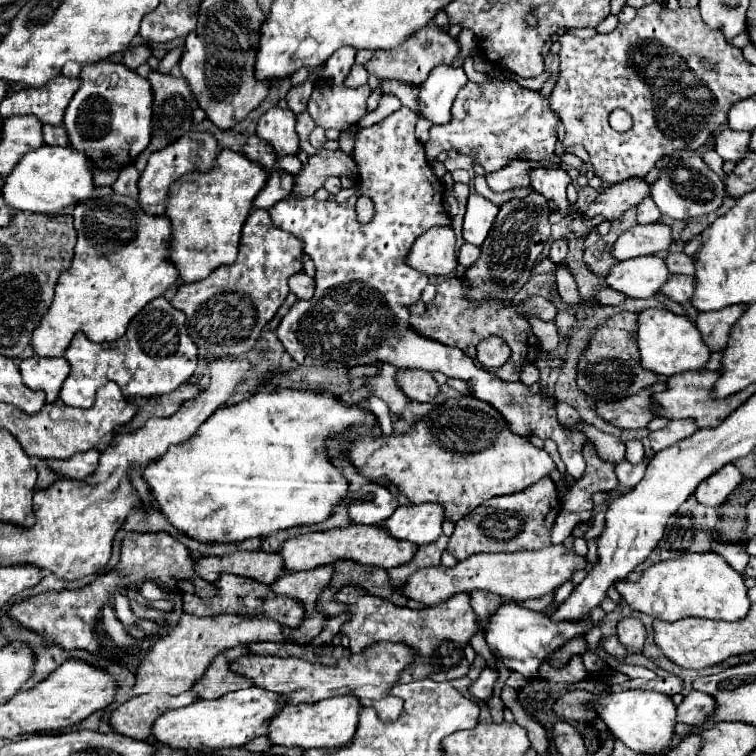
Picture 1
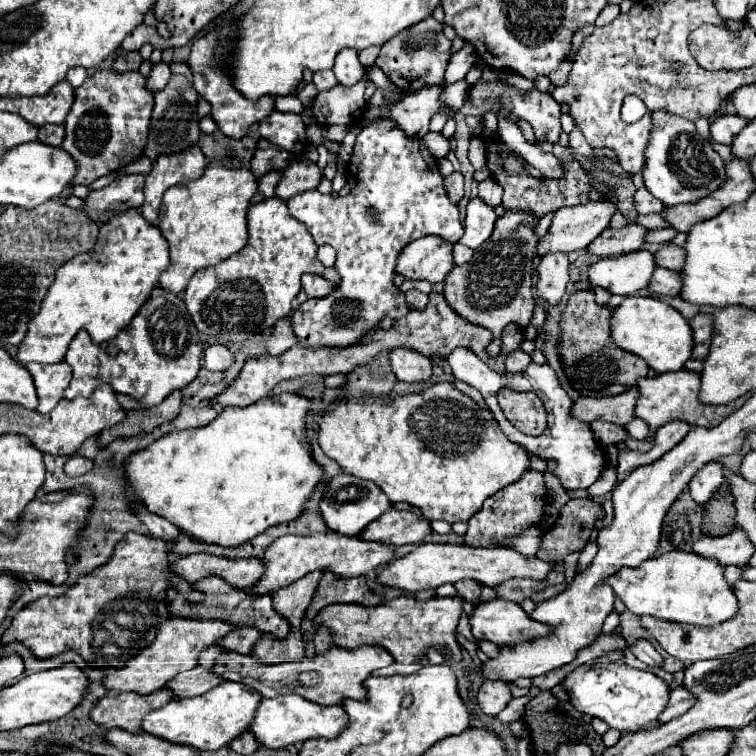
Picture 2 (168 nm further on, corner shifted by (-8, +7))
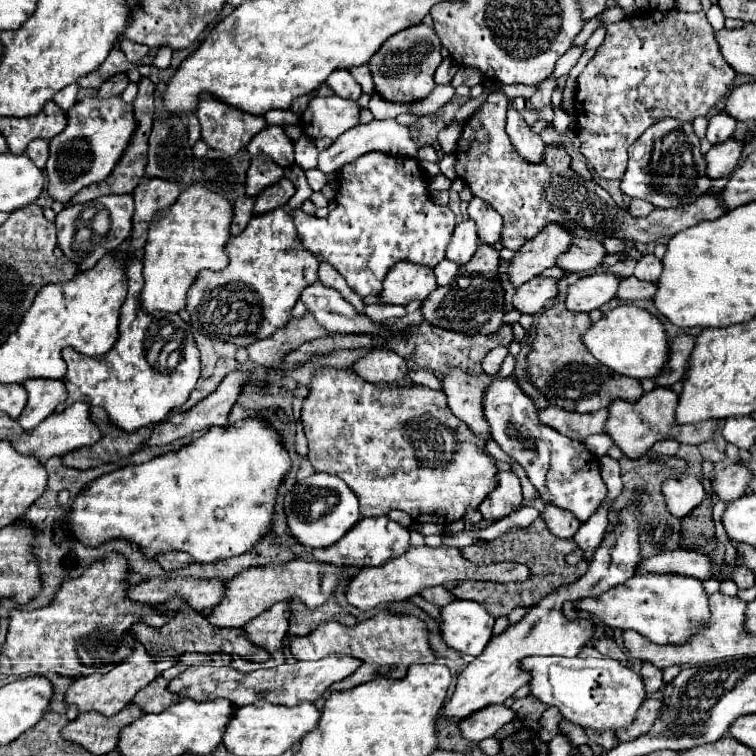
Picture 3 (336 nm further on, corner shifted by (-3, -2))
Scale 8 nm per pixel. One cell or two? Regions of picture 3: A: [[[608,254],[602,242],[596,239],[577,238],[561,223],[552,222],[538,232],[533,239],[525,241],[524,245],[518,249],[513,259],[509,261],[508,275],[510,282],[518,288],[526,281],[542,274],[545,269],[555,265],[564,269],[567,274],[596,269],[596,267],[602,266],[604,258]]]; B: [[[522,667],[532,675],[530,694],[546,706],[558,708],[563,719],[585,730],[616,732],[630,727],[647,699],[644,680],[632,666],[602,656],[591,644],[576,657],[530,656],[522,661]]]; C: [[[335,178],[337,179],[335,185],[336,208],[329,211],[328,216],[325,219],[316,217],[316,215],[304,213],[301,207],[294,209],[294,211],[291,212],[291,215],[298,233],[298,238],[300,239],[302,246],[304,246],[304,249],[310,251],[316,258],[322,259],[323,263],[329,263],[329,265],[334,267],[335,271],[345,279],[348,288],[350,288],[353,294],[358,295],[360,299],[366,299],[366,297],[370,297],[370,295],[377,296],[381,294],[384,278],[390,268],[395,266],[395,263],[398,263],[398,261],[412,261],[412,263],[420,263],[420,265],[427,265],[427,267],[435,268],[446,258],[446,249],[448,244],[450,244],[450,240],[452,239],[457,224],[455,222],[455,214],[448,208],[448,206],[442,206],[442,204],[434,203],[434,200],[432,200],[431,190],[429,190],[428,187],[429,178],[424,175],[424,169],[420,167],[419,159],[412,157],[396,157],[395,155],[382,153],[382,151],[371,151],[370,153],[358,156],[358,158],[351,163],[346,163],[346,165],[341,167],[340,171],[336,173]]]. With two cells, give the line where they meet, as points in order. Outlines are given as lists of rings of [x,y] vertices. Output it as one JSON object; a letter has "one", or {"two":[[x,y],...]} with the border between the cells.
{"A":{"two":[[576,237],[557,258],[556,264]]},"B":"one","C":"one"}

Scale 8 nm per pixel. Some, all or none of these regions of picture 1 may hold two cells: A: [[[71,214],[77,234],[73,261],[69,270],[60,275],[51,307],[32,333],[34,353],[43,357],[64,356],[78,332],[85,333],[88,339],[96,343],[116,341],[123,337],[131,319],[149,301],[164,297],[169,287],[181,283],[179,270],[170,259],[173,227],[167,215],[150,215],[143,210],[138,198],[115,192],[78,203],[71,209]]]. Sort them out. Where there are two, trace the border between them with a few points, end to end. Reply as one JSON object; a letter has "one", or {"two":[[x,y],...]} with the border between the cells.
{"A":"one"}

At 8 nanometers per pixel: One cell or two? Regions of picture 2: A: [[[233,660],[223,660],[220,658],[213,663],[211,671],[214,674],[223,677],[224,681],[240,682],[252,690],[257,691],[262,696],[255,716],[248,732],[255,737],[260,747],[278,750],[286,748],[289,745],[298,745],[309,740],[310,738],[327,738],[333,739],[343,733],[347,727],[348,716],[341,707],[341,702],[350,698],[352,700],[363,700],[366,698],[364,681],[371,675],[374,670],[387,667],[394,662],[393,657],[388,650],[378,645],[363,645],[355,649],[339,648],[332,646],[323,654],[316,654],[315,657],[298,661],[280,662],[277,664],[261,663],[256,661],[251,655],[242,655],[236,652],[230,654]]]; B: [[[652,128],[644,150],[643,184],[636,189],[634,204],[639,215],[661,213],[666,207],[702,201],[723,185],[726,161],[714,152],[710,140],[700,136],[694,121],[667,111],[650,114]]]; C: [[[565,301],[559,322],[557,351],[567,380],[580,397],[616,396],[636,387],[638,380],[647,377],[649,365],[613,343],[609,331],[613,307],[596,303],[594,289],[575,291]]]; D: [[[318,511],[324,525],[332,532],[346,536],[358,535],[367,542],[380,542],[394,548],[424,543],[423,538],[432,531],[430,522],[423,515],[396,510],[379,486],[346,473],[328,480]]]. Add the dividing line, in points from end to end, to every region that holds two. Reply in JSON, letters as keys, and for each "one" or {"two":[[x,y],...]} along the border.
{"A":{"two":[[262,697],[275,697],[281,694],[295,693],[320,705],[340,705]]},"B":{"two":[[644,187],[655,196],[666,206]]},"C":"one","D":{"two":[[391,507],[371,521],[358,535]]}}

